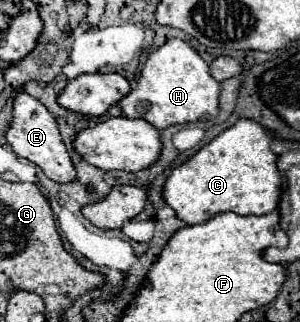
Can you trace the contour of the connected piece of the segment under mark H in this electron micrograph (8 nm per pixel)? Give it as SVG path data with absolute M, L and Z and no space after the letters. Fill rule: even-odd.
M175 38L149 54L139 74L137 88L119 100L119 108L123 116L147 120L157 130L163 130L171 124L217 118L219 88L221 84L209 74L209 64L187 42Z

